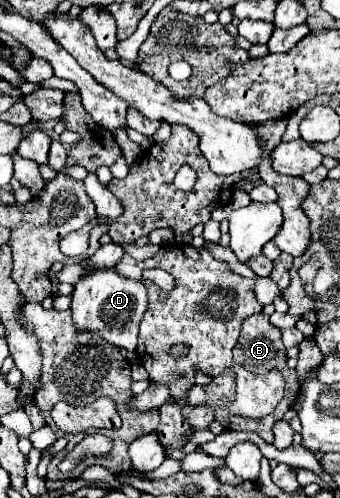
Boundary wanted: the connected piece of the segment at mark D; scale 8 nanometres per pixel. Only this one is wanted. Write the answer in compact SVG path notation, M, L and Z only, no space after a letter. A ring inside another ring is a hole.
M100 269L74 285L70 309L72 309L72 321L78 331L90 331L116 347L134 351L138 325L142 321L146 305L148 305L148 295L142 283L120 277L116 269Z

